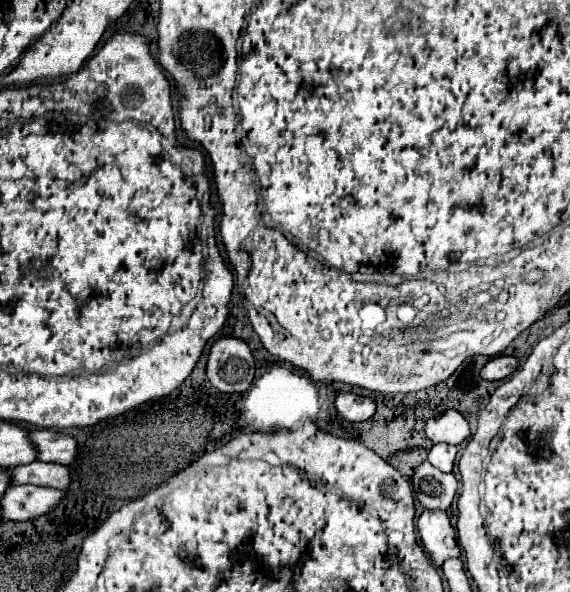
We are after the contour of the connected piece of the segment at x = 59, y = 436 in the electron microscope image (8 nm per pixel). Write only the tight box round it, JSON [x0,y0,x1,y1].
[30,429,78,465]

